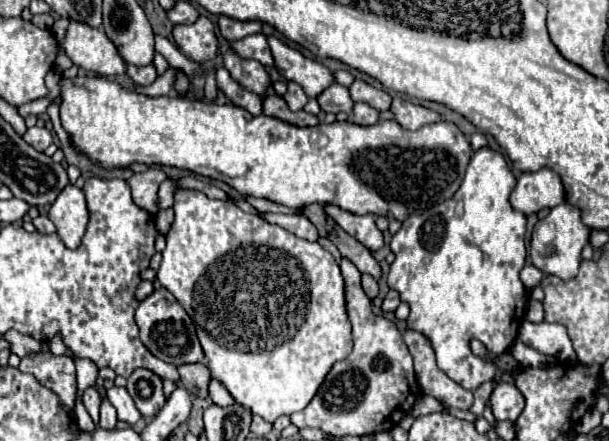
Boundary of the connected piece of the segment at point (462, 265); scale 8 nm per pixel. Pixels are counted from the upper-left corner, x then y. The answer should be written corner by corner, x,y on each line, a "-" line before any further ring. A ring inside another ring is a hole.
482,147
474,151
460,189
448,201
426,209
422,215
410,215
390,243
396,259
390,265
388,285
400,293
402,301
410,305
408,327
430,339
436,351
438,367
468,391
474,391
488,379
494,379
498,371
492,363
494,357
474,357
468,341
476,337
488,347
490,355
498,355
510,349
508,345
514,343
518,327
524,319
526,287
518,275
526,263
526,217
520,211
514,211
508,201
514,183
516,177
512,175
504,155
490,147
-
458,203
464,205
462,215
456,215

